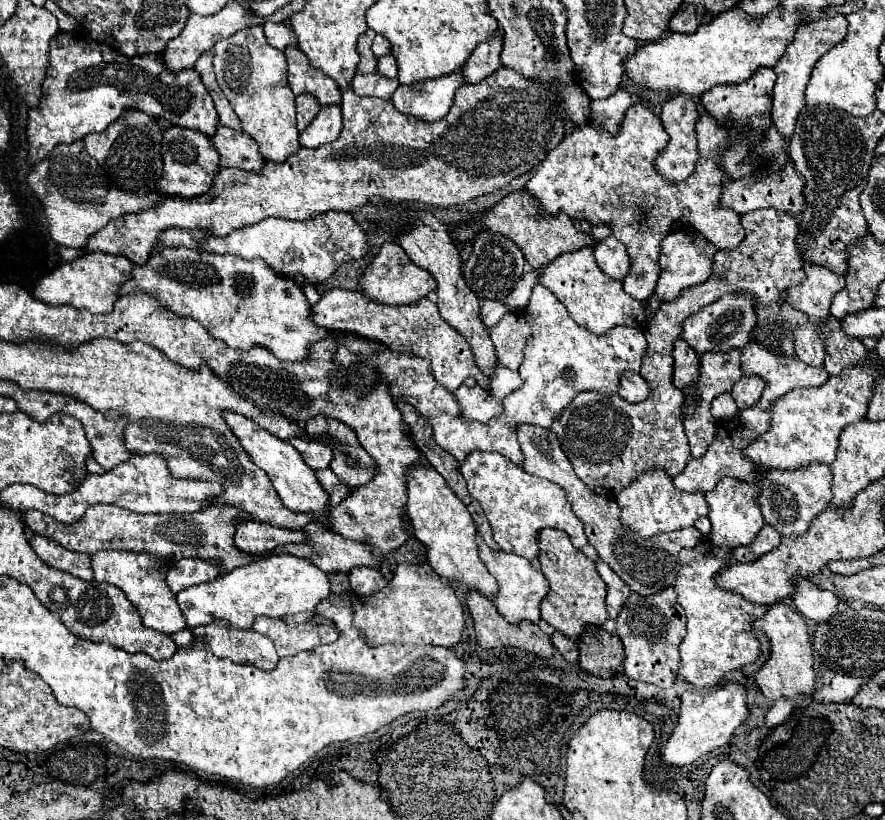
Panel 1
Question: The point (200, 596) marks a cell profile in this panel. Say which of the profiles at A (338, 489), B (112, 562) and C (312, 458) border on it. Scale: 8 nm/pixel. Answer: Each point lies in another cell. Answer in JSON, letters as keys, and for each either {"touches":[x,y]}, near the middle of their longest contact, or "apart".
{"A":"apart","B":{"touches":[180,610]},"C":"apart"}

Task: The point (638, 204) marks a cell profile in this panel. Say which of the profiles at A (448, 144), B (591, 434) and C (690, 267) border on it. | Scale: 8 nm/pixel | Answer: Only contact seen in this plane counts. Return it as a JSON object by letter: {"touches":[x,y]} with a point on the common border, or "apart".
{"A":{"touches":[551,150]},"B":{"touches":[741,239]},"C":{"touches":[658,261]}}

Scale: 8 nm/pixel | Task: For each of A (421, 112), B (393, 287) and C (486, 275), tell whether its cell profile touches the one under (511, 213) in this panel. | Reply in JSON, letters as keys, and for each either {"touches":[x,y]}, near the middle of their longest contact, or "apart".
{"A":"apart","B":"apart","C":{"touches":[511,240]}}

